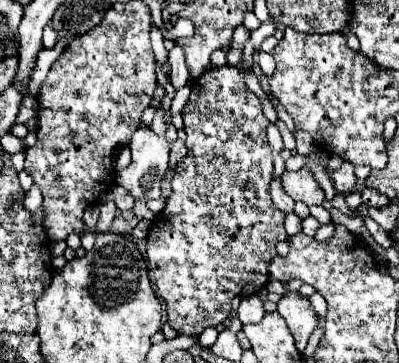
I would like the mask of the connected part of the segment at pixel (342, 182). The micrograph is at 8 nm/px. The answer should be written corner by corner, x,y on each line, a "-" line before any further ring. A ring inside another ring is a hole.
343,162
335,172
333,172
333,186
339,194
349,194
355,188
355,166
349,162

